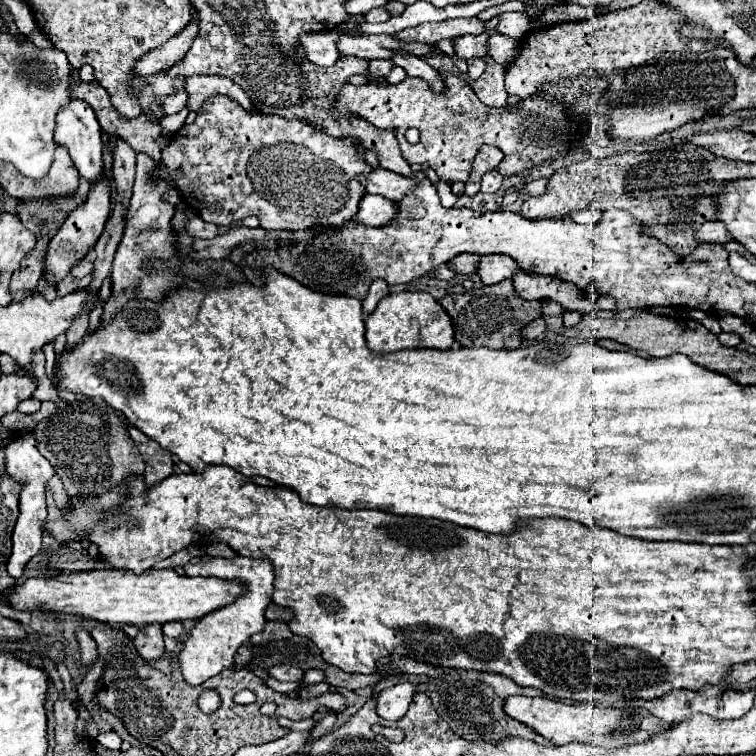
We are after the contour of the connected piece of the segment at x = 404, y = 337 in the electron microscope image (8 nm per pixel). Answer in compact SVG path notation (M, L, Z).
M399 292L385 296L377 310L365 320L367 346L381 352L397 352L401 348L437 348L447 350L453 346L455 330L449 314L443 306L427 292Z

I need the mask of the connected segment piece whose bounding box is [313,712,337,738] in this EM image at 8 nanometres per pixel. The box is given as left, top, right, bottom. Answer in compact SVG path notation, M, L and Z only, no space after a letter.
M327 712L327 716L315 724L313 728L313 738L321 738L325 736L333 726L335 726L335 720L337 720L337 712Z

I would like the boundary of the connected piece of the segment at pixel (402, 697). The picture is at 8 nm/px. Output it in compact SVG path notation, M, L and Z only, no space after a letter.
M399 682L391 688L385 688L377 696L377 714L387 720L399 720L407 712L415 690L417 684L413 682Z

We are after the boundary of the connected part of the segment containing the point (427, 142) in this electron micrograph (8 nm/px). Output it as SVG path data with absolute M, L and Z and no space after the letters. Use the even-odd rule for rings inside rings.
M447 74L445 82L449 82L449 94L445 94L445 98L441 98L441 94L433 94L421 78L409 76L403 82L389 86L377 86L371 82L363 86L345 84L337 98L337 108L339 114L359 114L377 128L393 128L401 154L409 164L425 166L427 162L427 166L435 170L441 180L453 182L467 182L473 162L471 152L477 152L483 144L493 144L505 152L505 158L497 170L503 176L511 176L525 168L533 168L547 158L555 160L569 150L571 140L575 138L573 130L577 120L573 120L571 114L565 114L563 108L543 92L533 94L527 100L519 100L513 106L489 108L477 98L465 80ZM409 128L417 128L421 132L421 140L417 144L407 142L405 132Z

